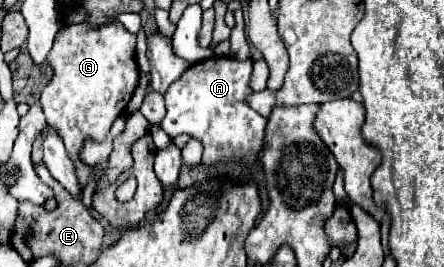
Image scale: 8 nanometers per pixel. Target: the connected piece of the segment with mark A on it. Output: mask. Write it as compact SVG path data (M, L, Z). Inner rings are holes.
M211 57L191 65L165 93L167 115L161 121L161 129L169 137L187 133L199 139L205 147L203 165L213 167L217 163L241 163L255 165L261 149L267 119L255 113L247 105L253 89L249 85L253 73L253 59L239 61L231 57Z

